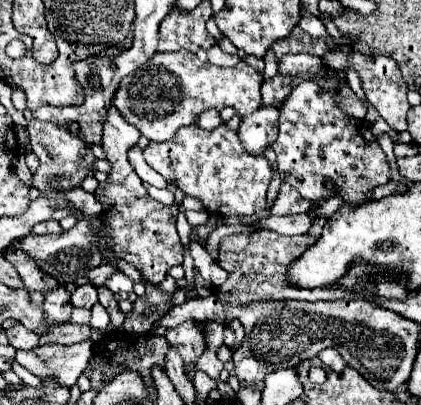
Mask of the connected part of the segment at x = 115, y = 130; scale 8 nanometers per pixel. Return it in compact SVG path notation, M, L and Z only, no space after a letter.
M110 107L104 139L102 139L102 149L112 169L108 171L108 179L98 185L94 195L104 207L102 219L108 225L106 237L110 239L110 247L114 255L134 265L142 273L144 281L158 285L164 281L164 275L170 267L182 265L184 247L176 233L178 207L176 205L168 207L154 201L148 195L146 187L142 185L140 177L134 173L132 165L128 163L128 149L136 147L138 139L140 139L138 129L134 129L132 125L126 125L126 121L122 121L122 115L114 107Z

